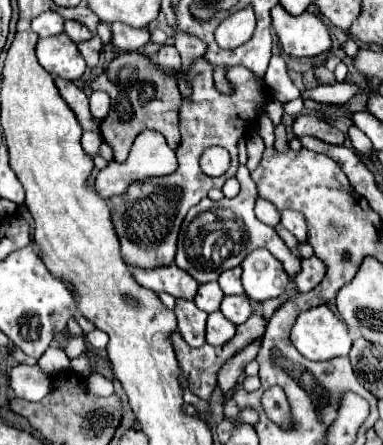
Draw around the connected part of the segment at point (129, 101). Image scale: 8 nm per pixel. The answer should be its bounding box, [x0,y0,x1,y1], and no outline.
[91,54,181,162]

